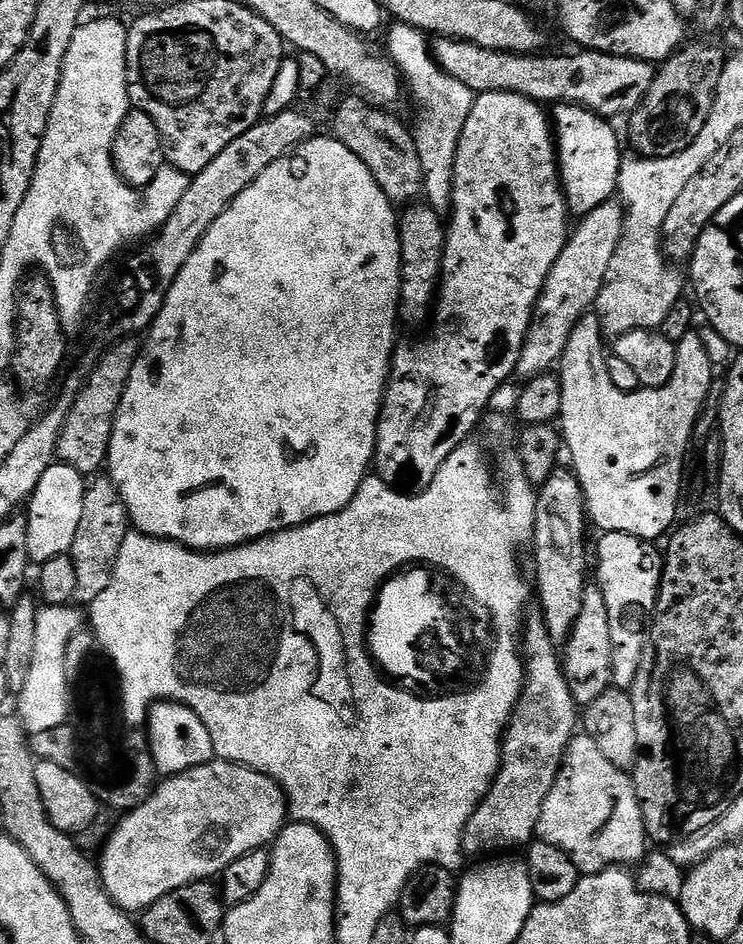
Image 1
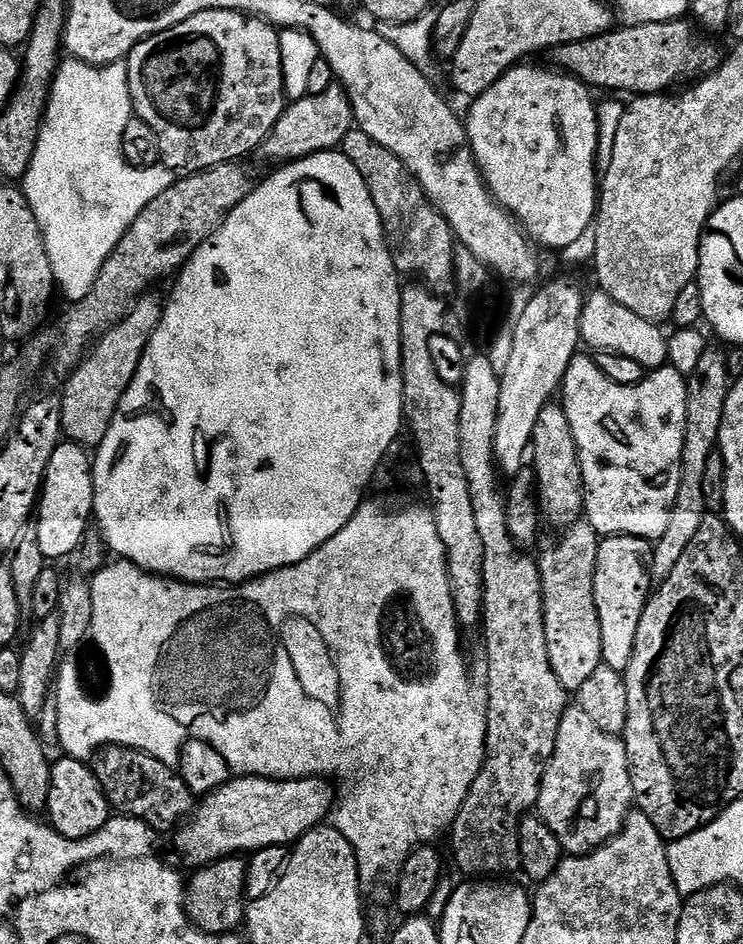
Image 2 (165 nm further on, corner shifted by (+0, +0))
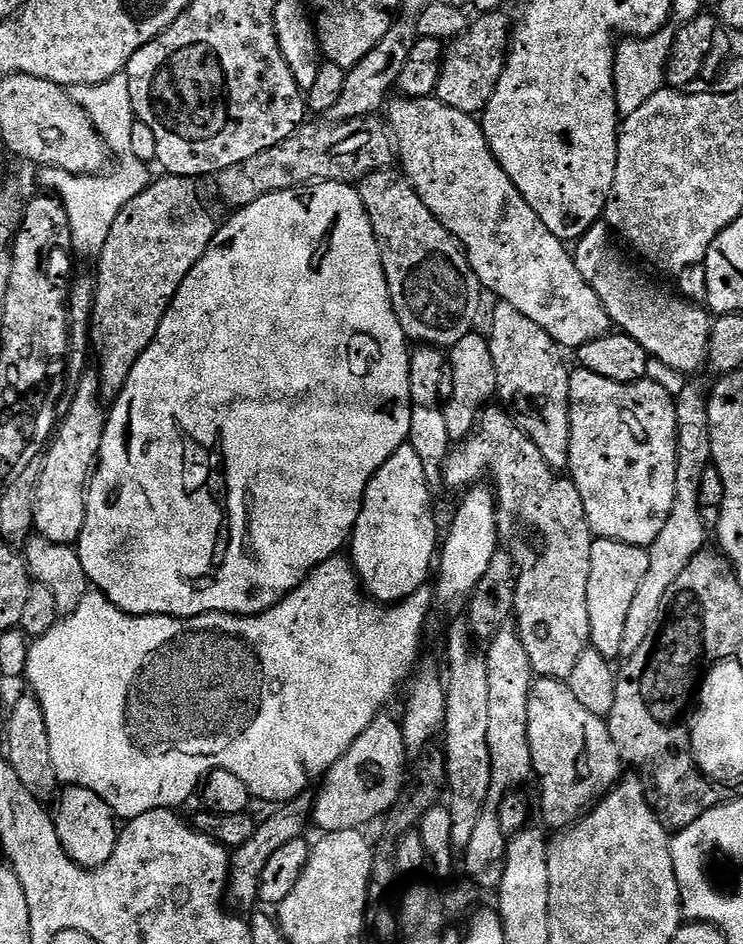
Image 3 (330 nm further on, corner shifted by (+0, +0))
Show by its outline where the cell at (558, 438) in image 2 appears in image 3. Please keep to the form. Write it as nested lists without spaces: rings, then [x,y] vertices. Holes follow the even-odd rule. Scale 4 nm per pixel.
[[[503,302],[495,305],[492,312],[492,325],[486,329],[488,345],[490,346],[490,358],[494,358],[496,367],[496,396],[499,403],[510,413],[512,421],[519,426],[524,433],[538,446],[542,458],[550,467],[557,470],[567,469],[570,462],[570,378],[572,372],[564,361],[565,349],[560,347],[542,326],[538,326],[526,314],[514,310],[514,306]]]

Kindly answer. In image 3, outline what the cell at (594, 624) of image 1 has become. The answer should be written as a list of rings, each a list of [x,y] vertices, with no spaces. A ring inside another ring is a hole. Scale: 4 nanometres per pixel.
[[[500,406],[485,408],[476,421],[475,432],[449,451],[442,469],[443,487],[467,490],[485,479],[487,468],[496,493],[496,525],[503,547],[512,553],[518,569],[514,627],[520,633],[522,646],[526,646],[526,654],[530,654],[533,673],[546,680],[567,681],[568,676],[574,674],[574,666],[578,666],[578,658],[582,658],[592,642],[590,614],[586,614],[586,582],[590,582],[590,550],[594,533],[582,506],[582,494],[578,494],[578,486],[571,478],[549,466],[538,446],[530,442],[527,434]]]

